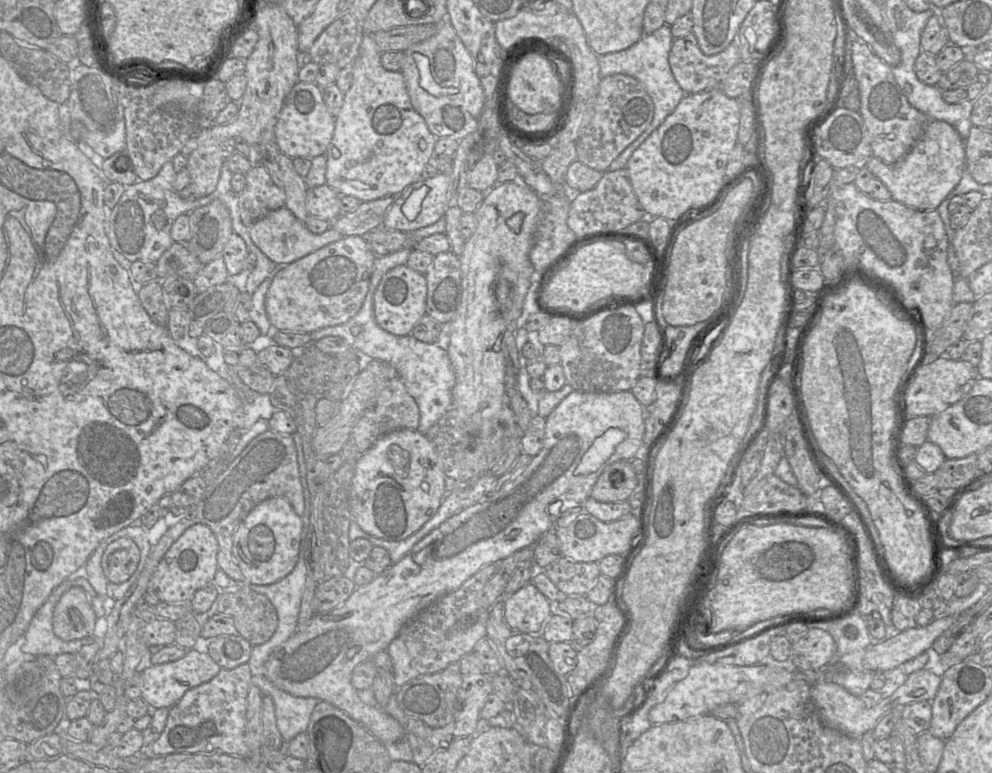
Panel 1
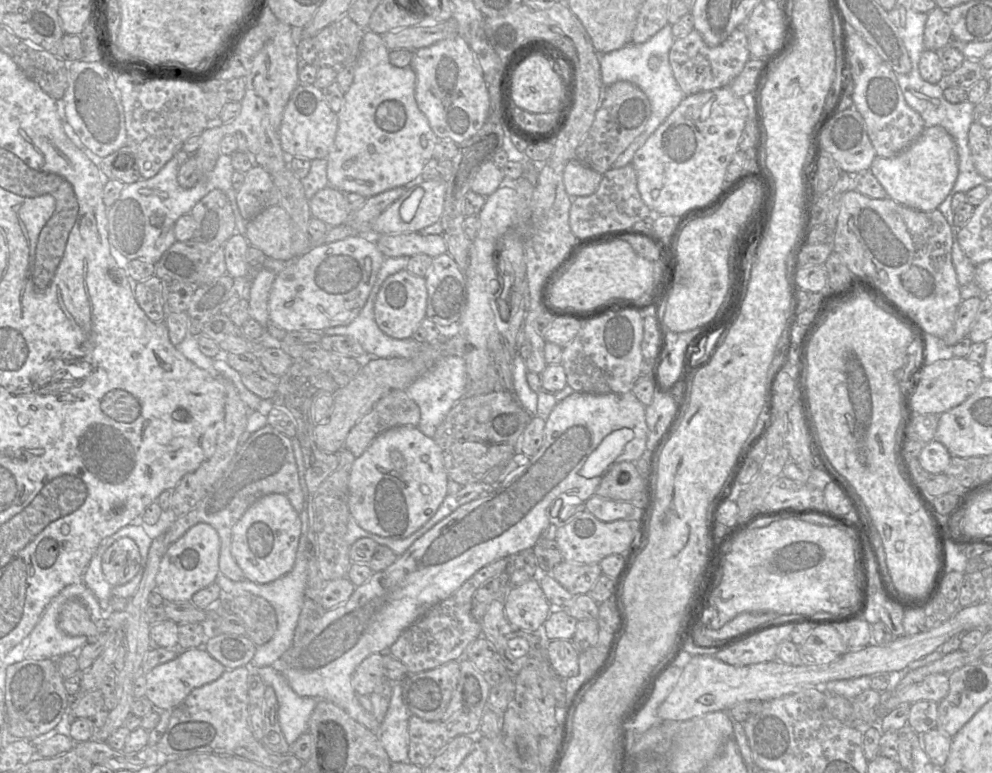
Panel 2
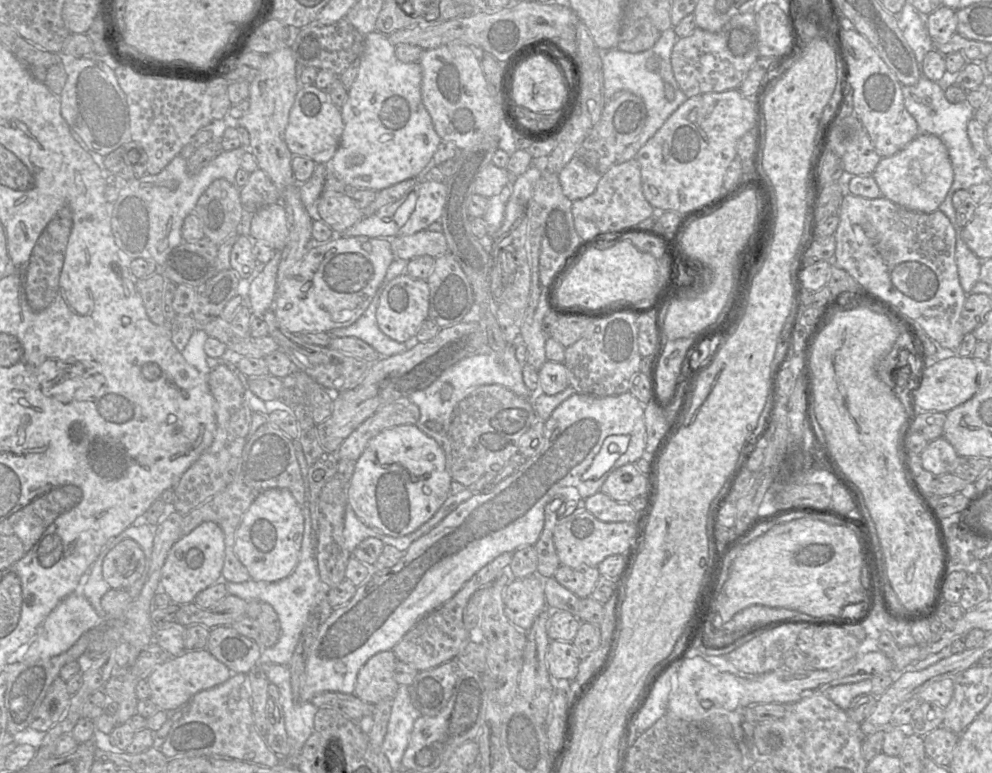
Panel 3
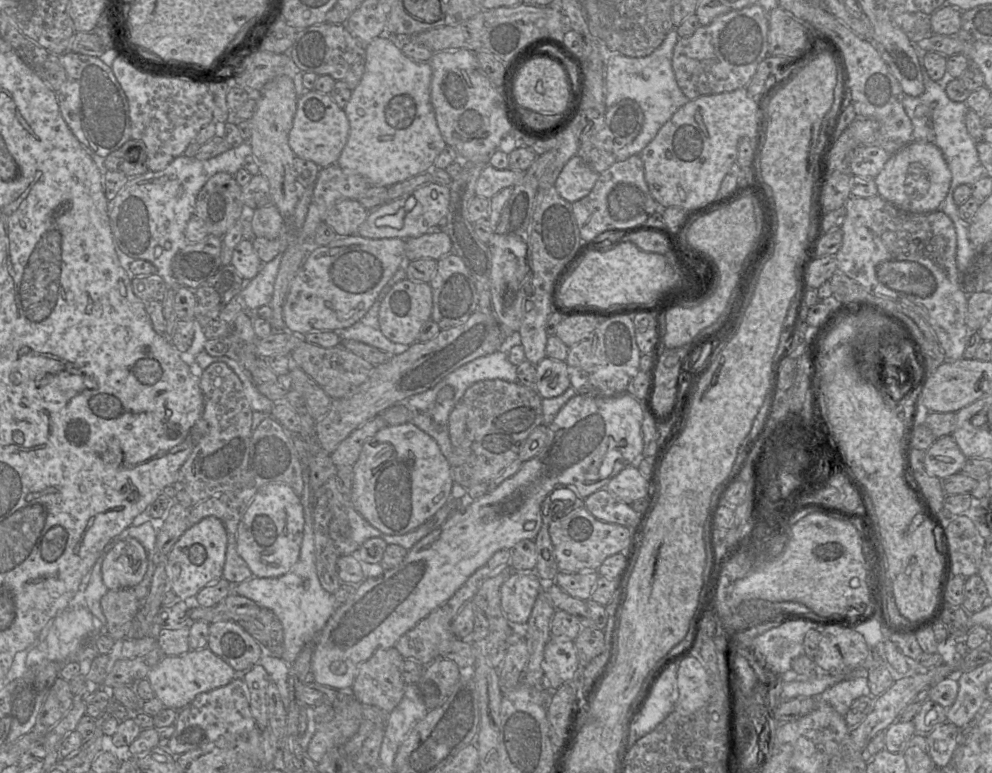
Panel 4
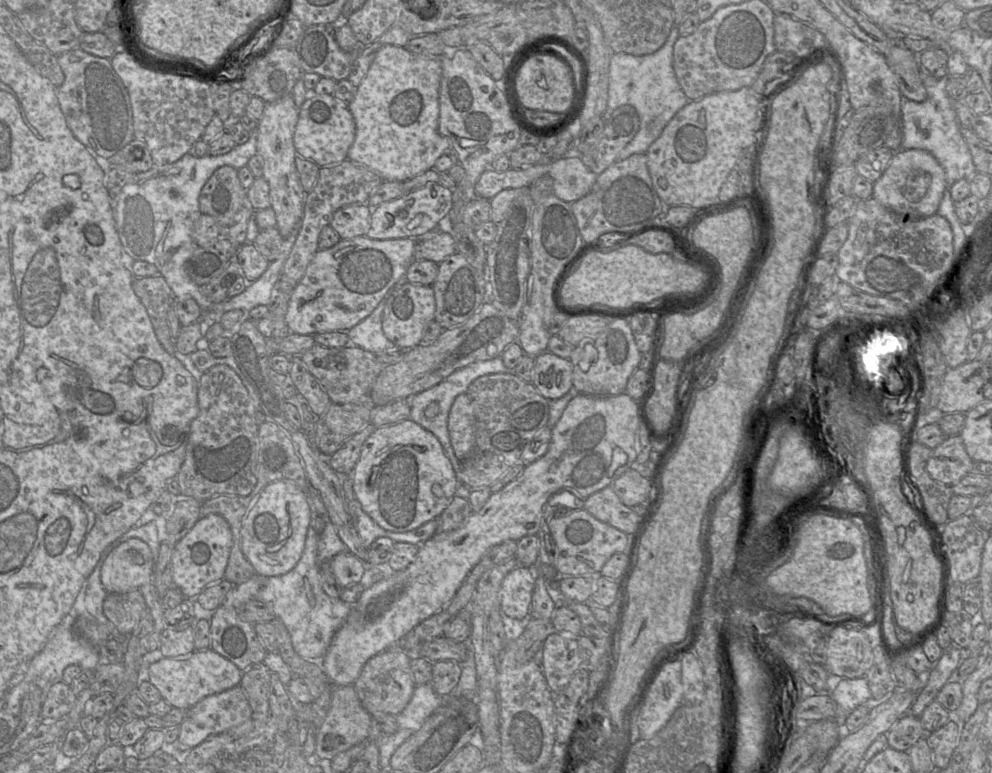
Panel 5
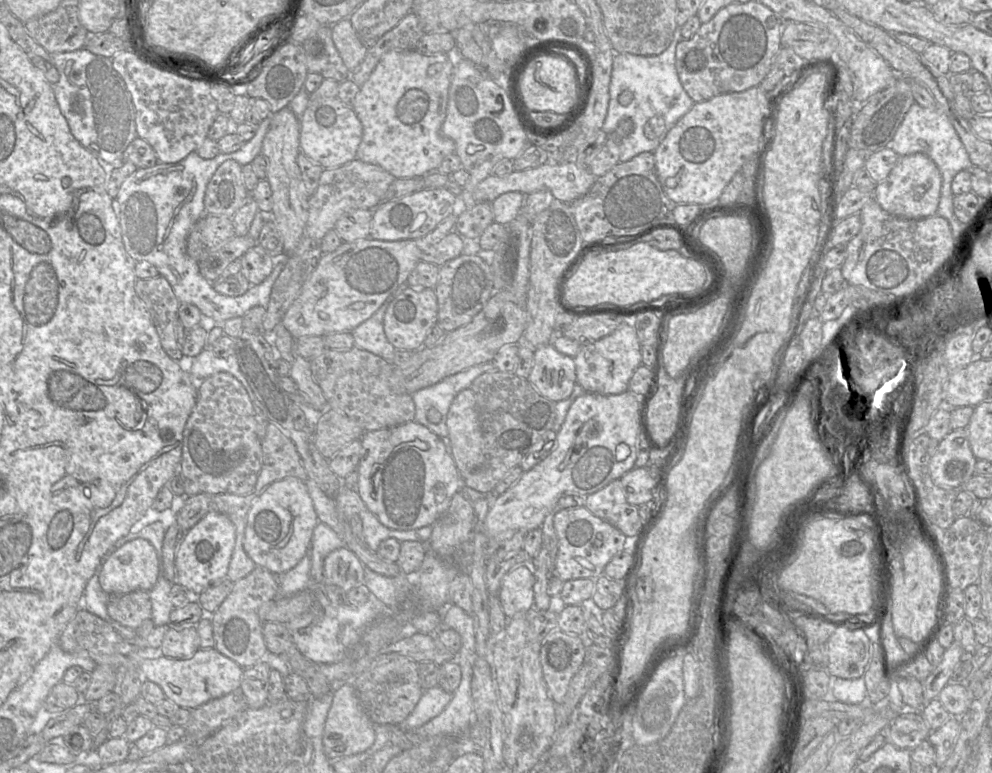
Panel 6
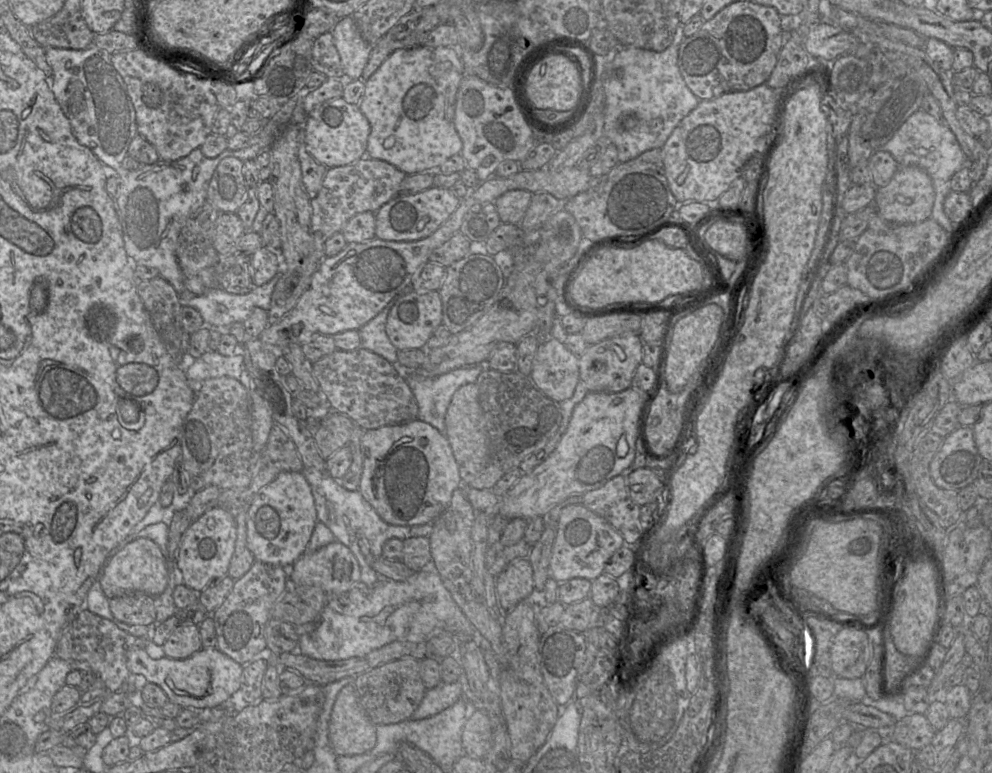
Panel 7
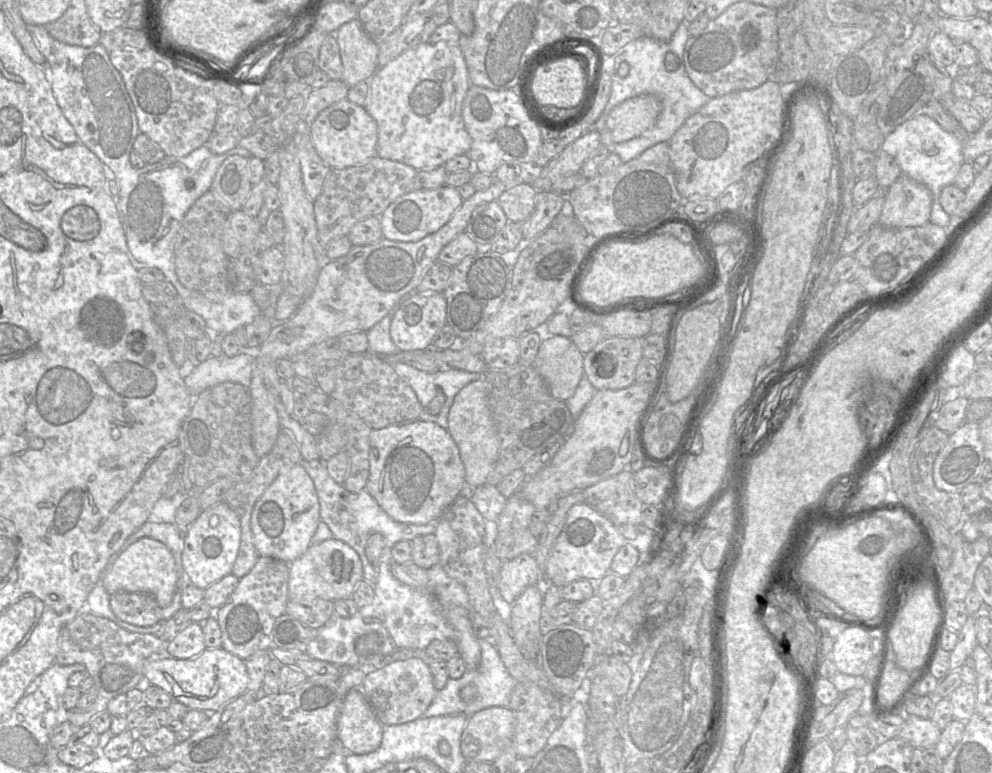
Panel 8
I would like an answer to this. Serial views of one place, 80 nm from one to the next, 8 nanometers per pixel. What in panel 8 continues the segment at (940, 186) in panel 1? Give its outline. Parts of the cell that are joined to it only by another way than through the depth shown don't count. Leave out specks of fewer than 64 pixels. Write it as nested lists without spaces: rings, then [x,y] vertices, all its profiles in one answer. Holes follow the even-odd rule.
[[[901,176],[884,192],[878,224],[891,228],[911,228],[929,222],[932,195],[926,185]]]

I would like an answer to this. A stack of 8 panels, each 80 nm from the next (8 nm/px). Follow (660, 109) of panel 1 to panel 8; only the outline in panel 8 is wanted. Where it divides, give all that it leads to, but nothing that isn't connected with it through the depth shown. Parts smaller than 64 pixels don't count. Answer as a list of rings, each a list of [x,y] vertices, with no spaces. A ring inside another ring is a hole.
[[[684,21],[681,22],[668,42],[660,42],[643,36],[626,44],[615,55],[610,96],[603,113],[594,124],[594,130],[600,133],[600,142],[607,147],[610,153],[617,154],[622,163],[626,163],[638,157],[645,150],[658,143],[669,142],[684,122],[698,112],[710,100],[710,98],[690,80],[682,63],[685,44],[689,38],[687,25],[688,24]],[[667,53],[673,53],[677,57],[678,67],[674,71],[667,71],[665,69],[664,59]],[[622,62],[626,62],[629,65],[629,73],[624,78],[621,78],[617,74],[618,66]],[[640,95],[651,95],[661,102],[662,111],[657,117],[655,124],[638,137],[625,142],[614,143],[610,132],[605,127],[607,115],[614,107],[623,101]]]

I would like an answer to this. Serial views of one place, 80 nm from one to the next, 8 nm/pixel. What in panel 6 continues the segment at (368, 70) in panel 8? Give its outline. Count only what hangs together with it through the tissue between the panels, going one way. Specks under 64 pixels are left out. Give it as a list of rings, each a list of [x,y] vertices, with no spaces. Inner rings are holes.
[[[342,19],[329,26],[331,26],[334,45],[346,68],[352,72],[361,64],[368,48],[359,39],[349,19]]]

